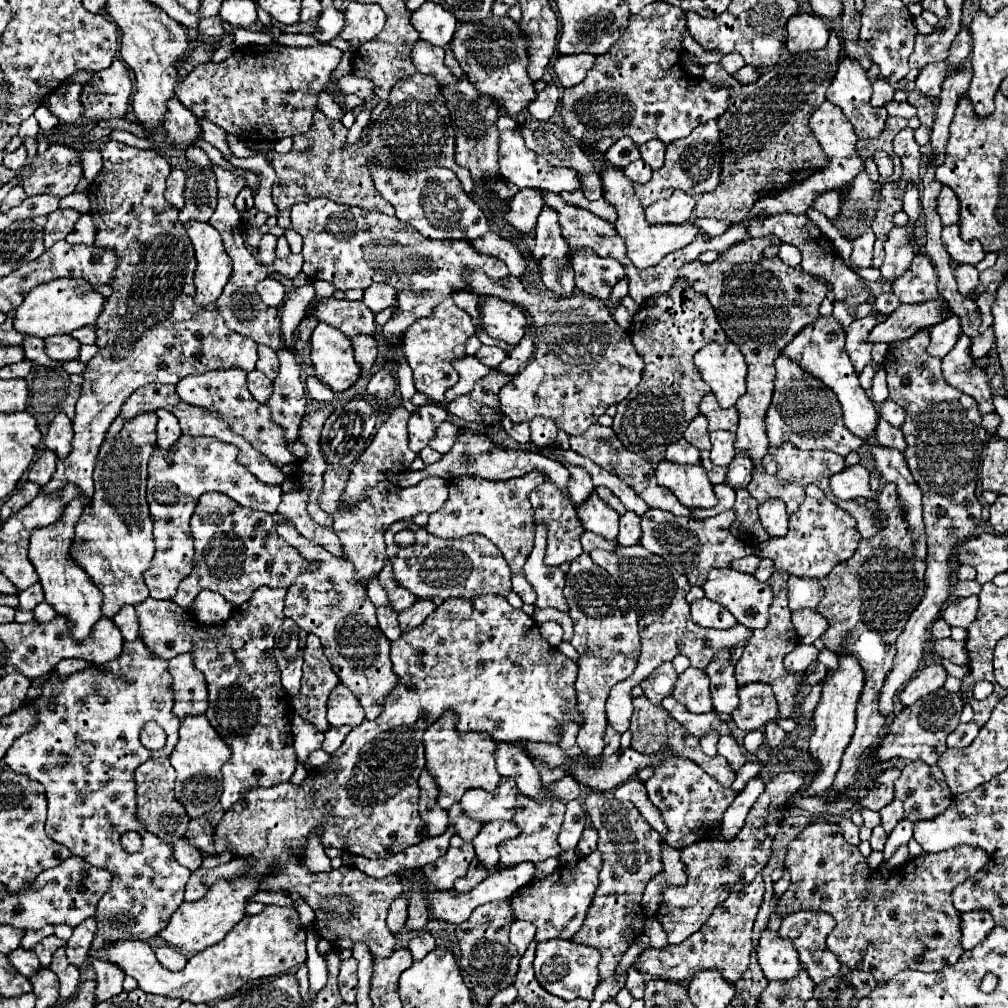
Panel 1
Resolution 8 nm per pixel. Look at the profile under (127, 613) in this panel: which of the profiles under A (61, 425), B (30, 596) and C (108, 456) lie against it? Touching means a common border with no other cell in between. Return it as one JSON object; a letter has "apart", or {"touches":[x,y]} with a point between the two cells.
{"A":"apart","B":"apart","C":{"touches":[121,607]}}

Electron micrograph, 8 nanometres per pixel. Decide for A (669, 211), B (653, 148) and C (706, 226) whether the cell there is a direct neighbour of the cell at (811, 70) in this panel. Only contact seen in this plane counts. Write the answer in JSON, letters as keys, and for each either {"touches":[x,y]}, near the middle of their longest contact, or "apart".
{"A":{"touches":[693,210]},"B":"apart","C":{"touches":[713,218]}}

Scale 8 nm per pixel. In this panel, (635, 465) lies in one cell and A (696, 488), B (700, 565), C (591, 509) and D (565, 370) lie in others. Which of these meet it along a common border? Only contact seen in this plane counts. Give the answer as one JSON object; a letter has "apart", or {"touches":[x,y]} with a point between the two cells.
{"A":{"touches":[669,491]},"B":{"touches":[670,512]},"C":"apart","D":{"touches":[585,430]}}

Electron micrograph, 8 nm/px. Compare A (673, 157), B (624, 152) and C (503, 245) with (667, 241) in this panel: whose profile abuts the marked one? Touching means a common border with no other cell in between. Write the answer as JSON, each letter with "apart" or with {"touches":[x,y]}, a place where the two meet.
{"A":{"touches":[637,197]},"B":{"touches":[610,165]},"C":"apart"}

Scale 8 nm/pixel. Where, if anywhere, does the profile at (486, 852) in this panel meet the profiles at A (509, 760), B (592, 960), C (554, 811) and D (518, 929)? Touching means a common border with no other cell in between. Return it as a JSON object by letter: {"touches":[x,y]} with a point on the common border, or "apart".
{"A":"apart","B":"apart","C":{"touches":[506,840]},"D":"apart"}

